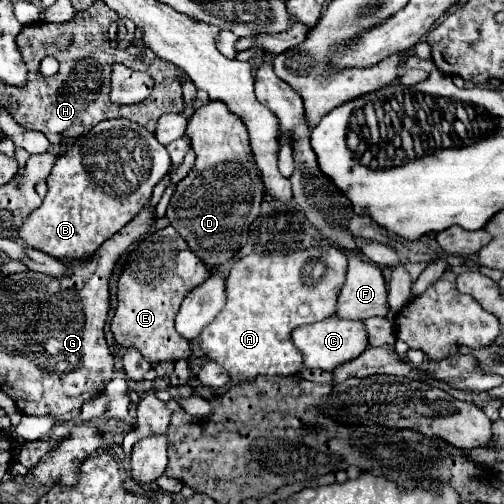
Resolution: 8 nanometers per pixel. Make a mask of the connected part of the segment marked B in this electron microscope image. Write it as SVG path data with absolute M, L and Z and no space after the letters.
M128 118L104 120L56 160L46 178L48 194L42 206L24 220L18 236L58 260L84 260L150 202L154 186L168 170L170 156L152 132Z

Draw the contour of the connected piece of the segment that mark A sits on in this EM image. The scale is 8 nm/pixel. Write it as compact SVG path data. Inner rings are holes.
M312 246L310 250L298 250L292 254L278 254L278 256L266 256L266 254L248 254L240 258L228 278L226 278L226 306L222 312L202 330L200 340L202 340L202 350L204 354L218 362L232 378L232 382L242 382L242 380L252 380L256 376L294 376L302 370L302 356L300 350L294 348L292 344L292 330L324 320L336 312L336 302L340 288L344 286L346 280L346 268L348 268L348 258L346 254L336 248L336 246Z

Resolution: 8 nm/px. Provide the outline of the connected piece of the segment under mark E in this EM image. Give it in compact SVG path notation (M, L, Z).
M166 226L138 242L136 248L128 254L124 270L118 278L118 304L110 322L114 340L120 346L136 346L150 364L190 358L192 346L176 332L174 318L184 296L198 284L202 284L208 276L210 270L206 268L206 264L196 258L184 238L172 226Z

